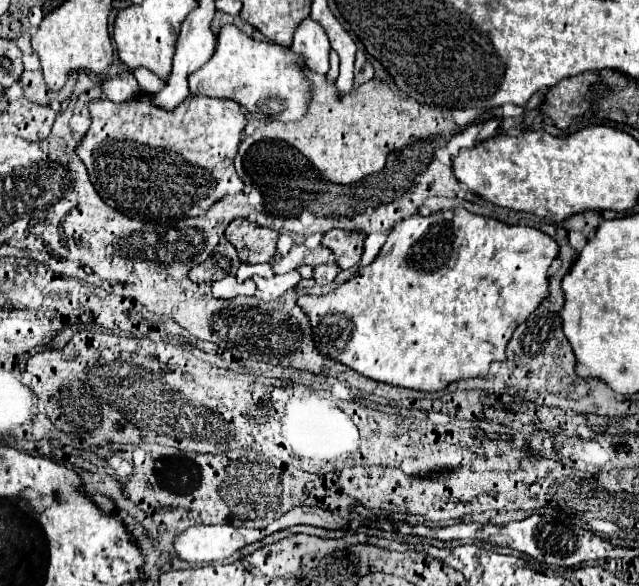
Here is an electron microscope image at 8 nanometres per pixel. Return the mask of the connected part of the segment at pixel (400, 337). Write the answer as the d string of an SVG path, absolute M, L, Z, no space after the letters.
M466 208L434 212L430 216L412 214L410 218L404 218L402 222L398 222L390 230L386 244L382 246L380 254L376 256L376 260L372 264L358 268L358 272L348 282L344 282L342 286L338 286L336 290L324 294L324 296L310 296L310 294L300 296L298 306L310 316L312 336L314 336L314 342L318 344L320 352L330 356L332 360L342 362L342 364L350 366L352 370L356 370L358 374L362 374L366 378L372 378L372 380L378 380L378 382L414 388L414 390L428 390L428 392L442 390L444 386L448 386L450 382L460 380L460 378L486 376L488 368L494 360L506 358L506 344L510 342L510 336L514 334L514 330L550 294L550 290L548 290L548 268L552 264L552 260L558 256L558 252L560 252L560 246L548 234L544 234L536 228L510 226L510 224L504 224L500 220L494 220L494 218L472 214Z

